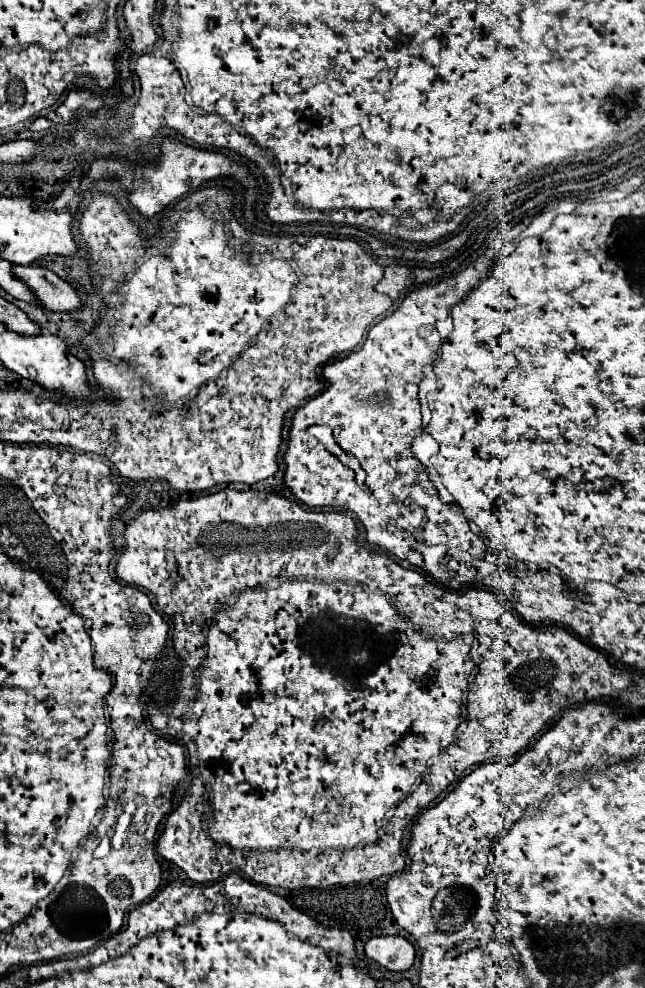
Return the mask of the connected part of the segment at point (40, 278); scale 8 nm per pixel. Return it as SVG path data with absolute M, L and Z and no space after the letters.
M13 265L11 269L13 277L21 279L33 291L41 307L47 307L51 311L71 311L81 307L75 289L59 279L53 271L35 265Z

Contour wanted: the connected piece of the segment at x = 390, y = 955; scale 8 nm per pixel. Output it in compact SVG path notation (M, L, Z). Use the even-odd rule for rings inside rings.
M401 935L371 937L365 943L365 955L389 971L407 971L415 961L413 945Z

